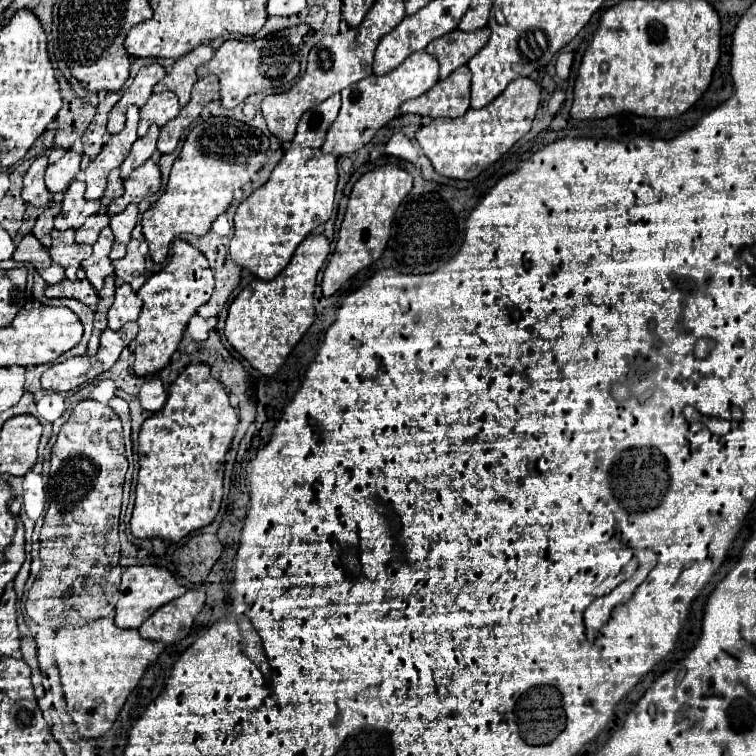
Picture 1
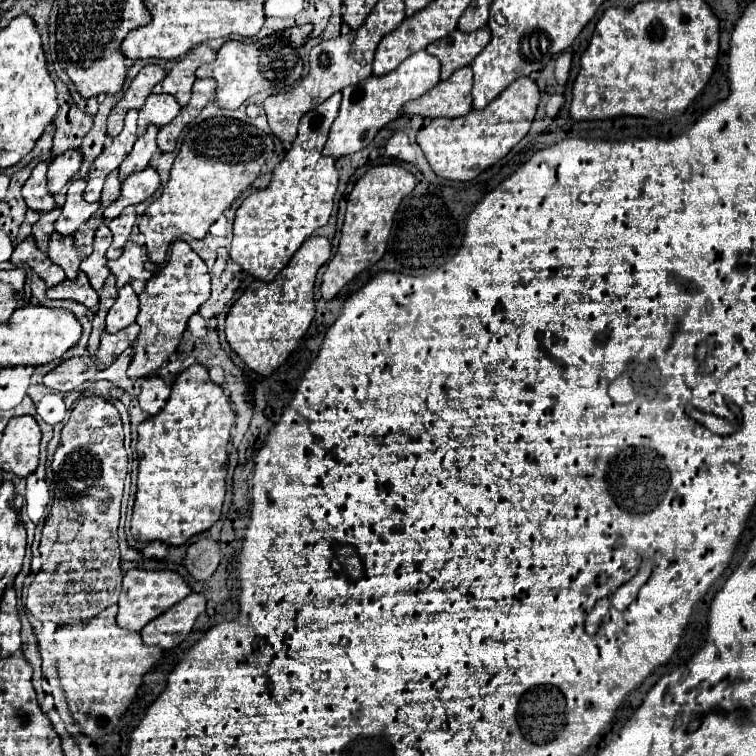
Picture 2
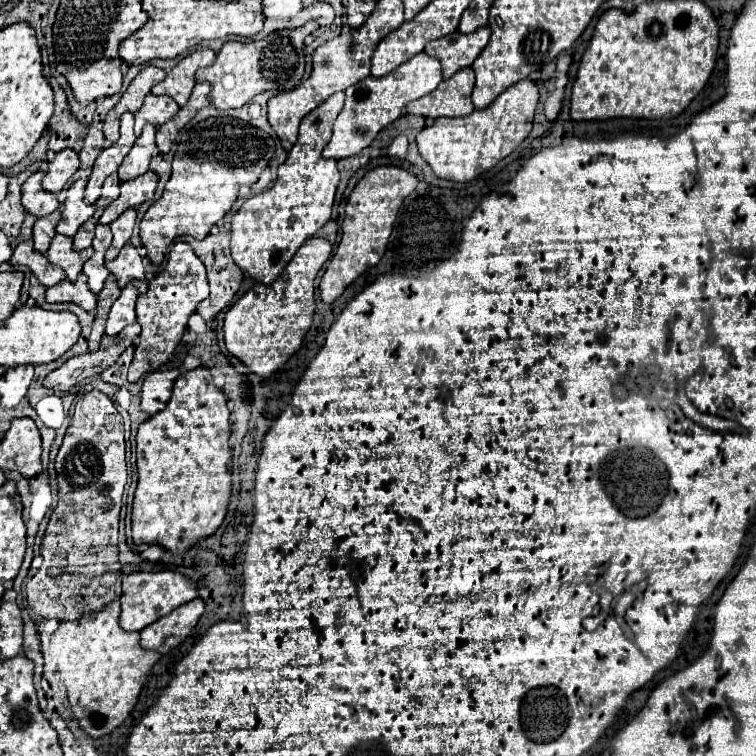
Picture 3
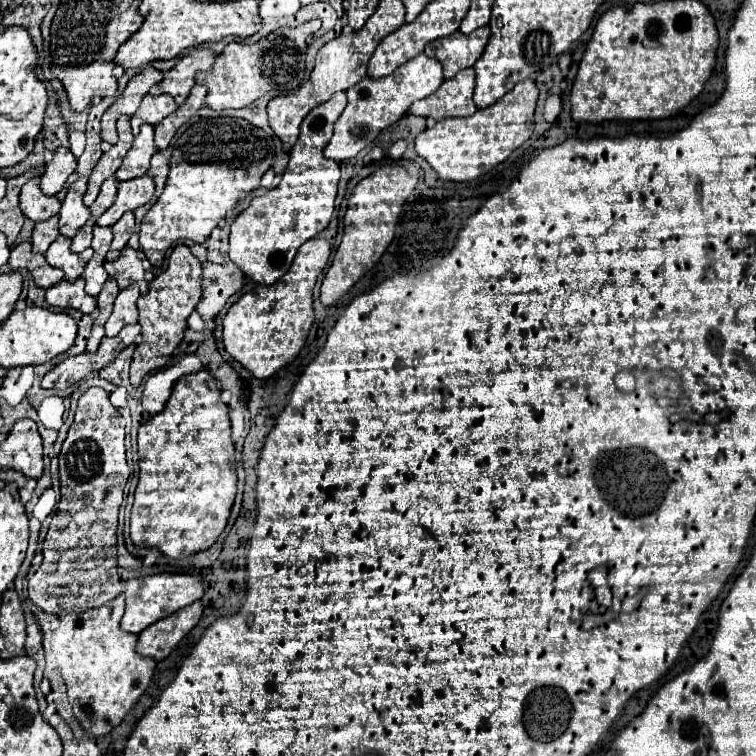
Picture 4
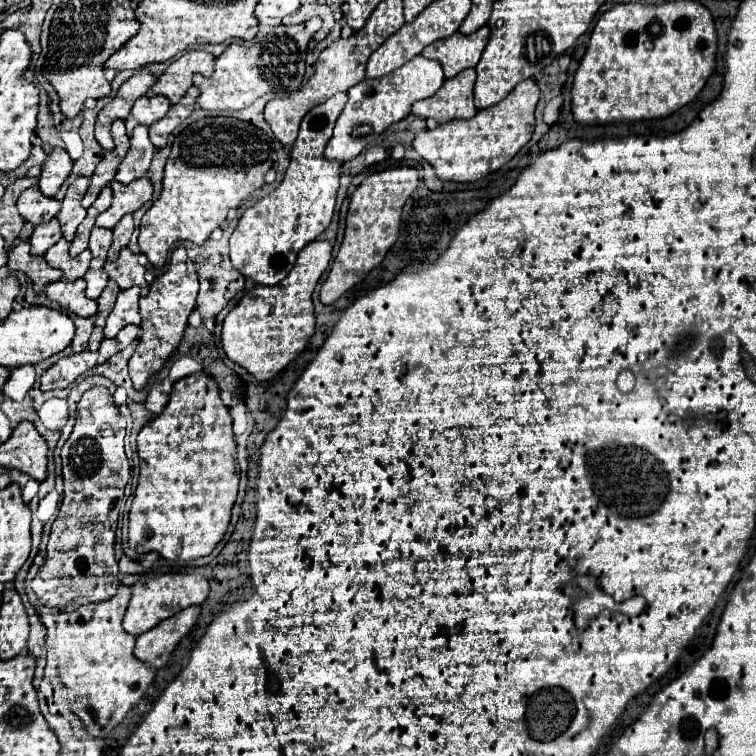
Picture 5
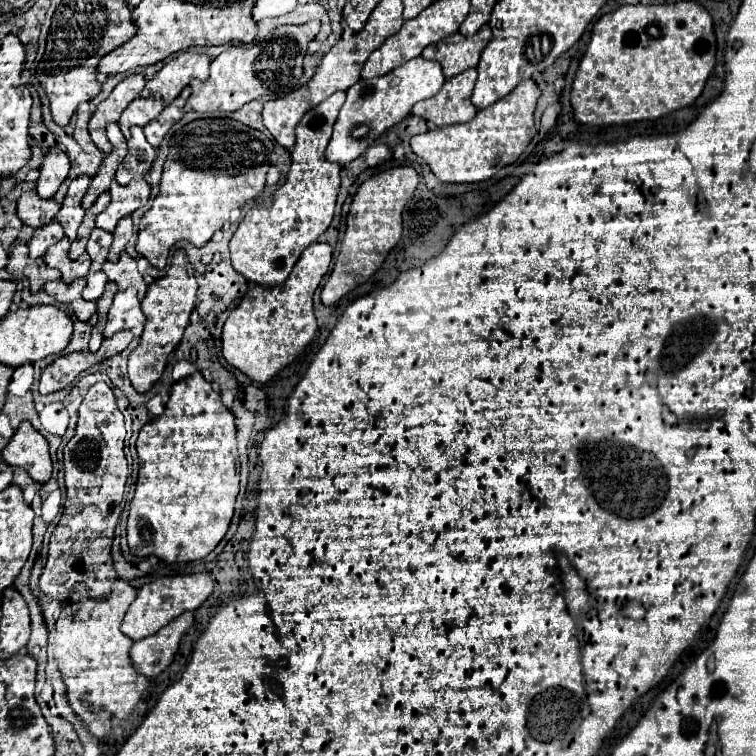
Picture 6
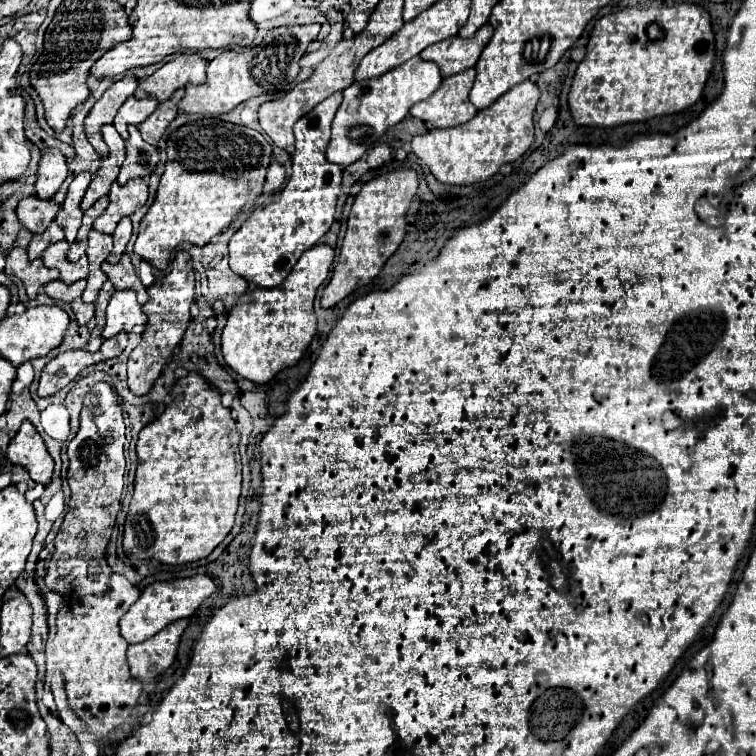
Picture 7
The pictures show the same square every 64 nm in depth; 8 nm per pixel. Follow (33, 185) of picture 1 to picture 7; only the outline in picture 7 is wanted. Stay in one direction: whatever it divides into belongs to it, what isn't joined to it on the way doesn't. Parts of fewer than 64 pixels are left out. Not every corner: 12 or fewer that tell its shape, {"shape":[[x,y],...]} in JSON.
{"shape":[[36,196],[20,200],[16,214],[24,228],[42,234],[60,206]]}

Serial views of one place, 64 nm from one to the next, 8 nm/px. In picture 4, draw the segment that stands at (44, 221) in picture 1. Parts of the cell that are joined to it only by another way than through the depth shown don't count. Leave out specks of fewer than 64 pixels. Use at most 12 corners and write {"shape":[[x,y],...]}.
{"shape":[[58,216],[38,222],[32,234],[32,252],[44,254],[60,236]]}

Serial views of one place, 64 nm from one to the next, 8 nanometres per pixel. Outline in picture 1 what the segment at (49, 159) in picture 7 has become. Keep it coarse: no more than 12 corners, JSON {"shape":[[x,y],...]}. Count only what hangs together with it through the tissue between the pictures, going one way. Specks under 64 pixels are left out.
{"shape":[[68,150],[46,170],[46,186],[64,192],[80,172],[80,154]]}

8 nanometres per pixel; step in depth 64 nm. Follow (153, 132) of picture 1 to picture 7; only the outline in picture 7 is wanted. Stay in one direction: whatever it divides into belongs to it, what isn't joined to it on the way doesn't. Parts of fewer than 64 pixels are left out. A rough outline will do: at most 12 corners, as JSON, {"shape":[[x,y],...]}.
{"shape":[[128,126],[126,160],[116,180],[148,178],[160,162],[156,146]]}

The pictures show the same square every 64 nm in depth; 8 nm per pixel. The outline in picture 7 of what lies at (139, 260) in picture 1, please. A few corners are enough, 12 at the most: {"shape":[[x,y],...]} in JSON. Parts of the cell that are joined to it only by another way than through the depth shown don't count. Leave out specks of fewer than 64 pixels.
{"shape":[[128,254],[102,270],[116,290],[134,290],[138,302],[148,300]]}

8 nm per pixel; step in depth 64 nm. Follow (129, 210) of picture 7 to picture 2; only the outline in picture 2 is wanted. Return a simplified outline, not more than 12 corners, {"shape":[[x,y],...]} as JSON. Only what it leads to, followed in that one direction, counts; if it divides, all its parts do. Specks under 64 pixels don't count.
{"shape":[[148,166],[122,182],[122,194],[104,208],[104,220],[120,216],[128,204],[148,200],[160,186]]}

